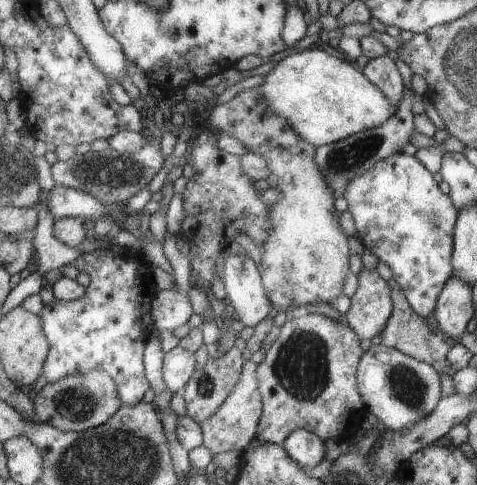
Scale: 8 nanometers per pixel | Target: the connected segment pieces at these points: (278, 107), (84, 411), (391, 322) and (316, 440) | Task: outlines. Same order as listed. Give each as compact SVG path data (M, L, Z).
M308 48L286 56L272 71L263 76L262 83L257 86L257 92L271 113L287 120L300 138L315 147L332 144L363 130L382 126L398 110L366 78L361 69L354 68L352 63L348 64L322 49Z
M103 370L88 371L85 373L72 373L63 376L54 382L48 381L34 398L35 411L42 423L51 424L62 432L82 432L104 424L123 404L119 397L114 379Z
M401 288L392 289L391 297L394 310L381 332L381 343L387 347L398 349L400 352L414 357L416 360L428 363L430 366L433 366L440 375L444 372L454 374L454 370L450 369L451 364L448 362L447 354L454 345L458 344L459 340L454 337L449 337L440 328L433 314L425 317L420 316L410 306Z
M296 429L282 446L301 467L318 466L326 456L325 441L306 429Z

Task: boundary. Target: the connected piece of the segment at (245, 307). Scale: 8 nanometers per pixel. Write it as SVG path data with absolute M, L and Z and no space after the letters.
M225 256L223 284L227 296L234 306L241 322L245 326L255 326L270 314L273 304L268 298L265 286L263 285L259 268L250 256Z

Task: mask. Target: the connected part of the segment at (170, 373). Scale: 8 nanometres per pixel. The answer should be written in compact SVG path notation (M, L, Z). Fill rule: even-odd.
M175 347L165 354L163 377L169 394L181 392L196 370L196 356L182 347Z

